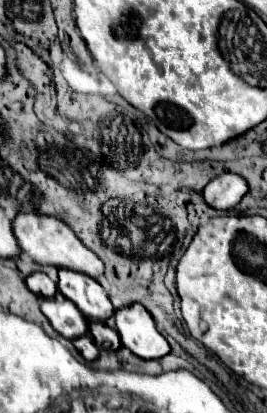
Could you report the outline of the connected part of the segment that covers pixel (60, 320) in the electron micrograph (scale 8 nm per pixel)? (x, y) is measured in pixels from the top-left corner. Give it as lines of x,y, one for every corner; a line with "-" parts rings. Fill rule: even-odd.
56,292
56,296
52,298
40,298
40,312
48,318
52,328
68,340
74,340
88,332
84,314
60,292

